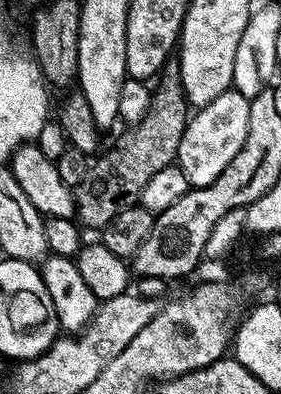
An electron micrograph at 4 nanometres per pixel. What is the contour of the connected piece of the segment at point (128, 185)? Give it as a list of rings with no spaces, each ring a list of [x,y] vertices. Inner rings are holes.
[[[167,61],[162,83],[153,91],[150,107],[145,116],[129,127],[127,134],[118,138],[118,147],[110,150],[98,163],[89,167],[86,179],[73,191],[76,218],[83,227],[109,227],[124,208],[139,201],[138,193],[178,156],[182,133],[188,121],[188,103],[182,91],[182,78],[178,75],[177,61]]]

